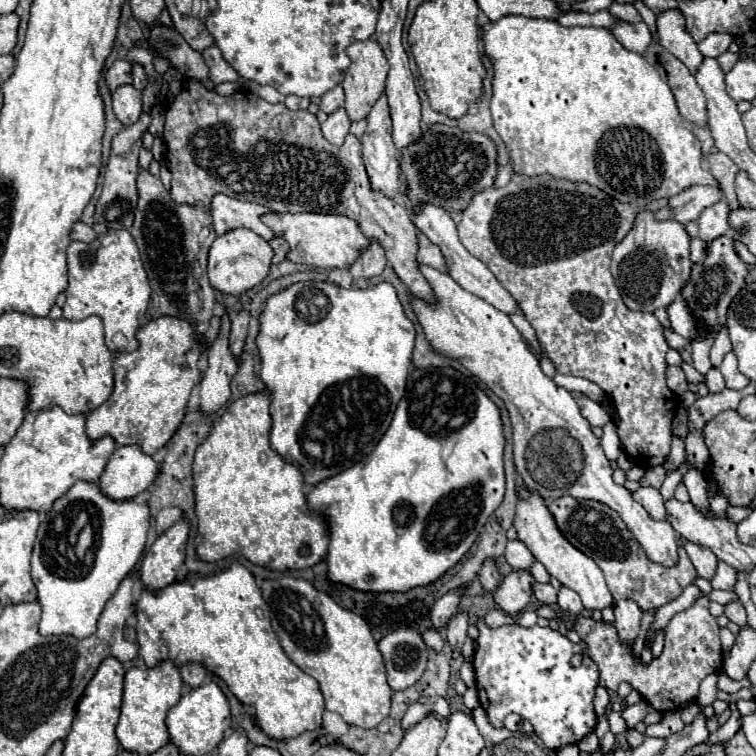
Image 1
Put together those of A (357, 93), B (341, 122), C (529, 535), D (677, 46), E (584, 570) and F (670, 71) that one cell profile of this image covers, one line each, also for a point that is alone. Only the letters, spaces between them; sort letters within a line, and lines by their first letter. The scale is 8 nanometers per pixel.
A
B
C E
D
F

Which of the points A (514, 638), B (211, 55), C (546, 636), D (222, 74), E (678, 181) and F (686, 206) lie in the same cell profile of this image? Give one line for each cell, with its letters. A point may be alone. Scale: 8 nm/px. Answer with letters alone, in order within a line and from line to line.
A C
B D
E
F

